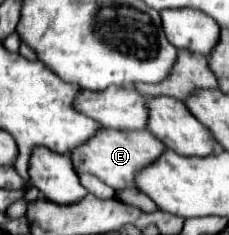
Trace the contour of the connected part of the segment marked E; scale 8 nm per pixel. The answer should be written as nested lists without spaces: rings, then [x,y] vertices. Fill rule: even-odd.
[[[101,130],[101,134],[97,134],[97,138],[93,138],[93,142],[85,142],[85,146],[79,146],[77,150],[73,150],[71,160],[77,172],[89,172],[95,174],[97,178],[101,178],[107,186],[111,186],[113,190],[125,190],[125,188],[137,188],[135,184],[135,176],[139,170],[151,166],[163,152],[167,150],[167,146],[157,140],[149,130],[139,130],[139,132],[117,132],[117,130]]]

